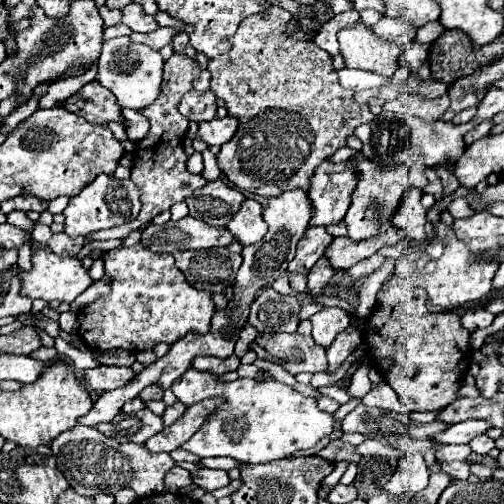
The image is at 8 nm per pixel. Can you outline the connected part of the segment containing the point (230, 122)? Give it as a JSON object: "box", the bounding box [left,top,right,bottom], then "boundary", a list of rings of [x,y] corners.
{"box":[197,115,237,147],"boundary":[[[227,115],[223,119],[213,119],[213,121],[201,123],[199,131],[197,131],[197,139],[201,139],[207,145],[219,147],[219,145],[227,143],[235,131],[237,131],[237,119]]]}

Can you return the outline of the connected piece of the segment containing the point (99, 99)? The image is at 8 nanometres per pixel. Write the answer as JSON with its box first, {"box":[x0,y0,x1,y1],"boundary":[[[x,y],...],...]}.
{"box":[63,81,125,125],"boundary":[[[97,81],[83,85],[63,103],[63,107],[71,113],[81,113],[81,117],[91,125],[107,125],[111,121],[125,125],[125,117],[113,99],[113,93],[105,91],[105,87],[101,87]]]}

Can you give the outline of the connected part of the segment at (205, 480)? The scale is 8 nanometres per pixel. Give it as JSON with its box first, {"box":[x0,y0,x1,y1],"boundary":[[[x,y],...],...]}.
{"box":[193,469,231,491],"boundary":[[[201,469],[201,471],[193,473],[193,477],[195,477],[193,481],[207,491],[221,489],[221,487],[227,487],[231,483],[227,471],[221,471],[221,469]]]}

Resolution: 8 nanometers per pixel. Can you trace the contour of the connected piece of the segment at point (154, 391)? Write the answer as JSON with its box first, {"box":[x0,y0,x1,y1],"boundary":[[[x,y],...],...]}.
{"box":[139,385,163,403],"boundary":[[[151,385],[151,387],[143,389],[143,391],[139,393],[139,397],[141,397],[141,401],[145,401],[145,403],[147,403],[147,401],[161,401],[161,397],[163,397],[163,389]]]}

